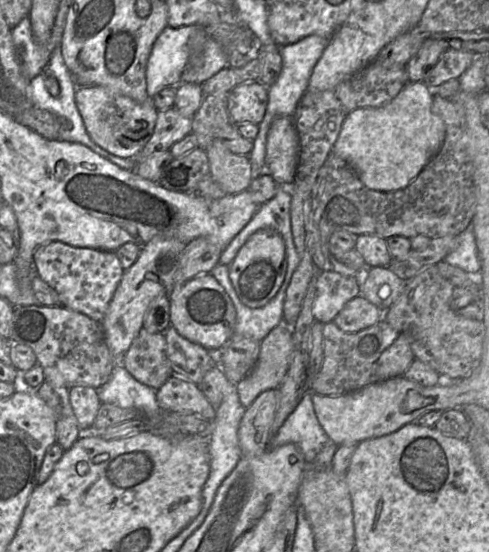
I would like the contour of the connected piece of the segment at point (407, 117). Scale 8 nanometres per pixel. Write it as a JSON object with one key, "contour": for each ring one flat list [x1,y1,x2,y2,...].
{"contour":[[408,82,388,103,349,112,331,152,345,160,369,189,395,191,408,186,441,148,446,126,432,110,433,96,423,82]]}

